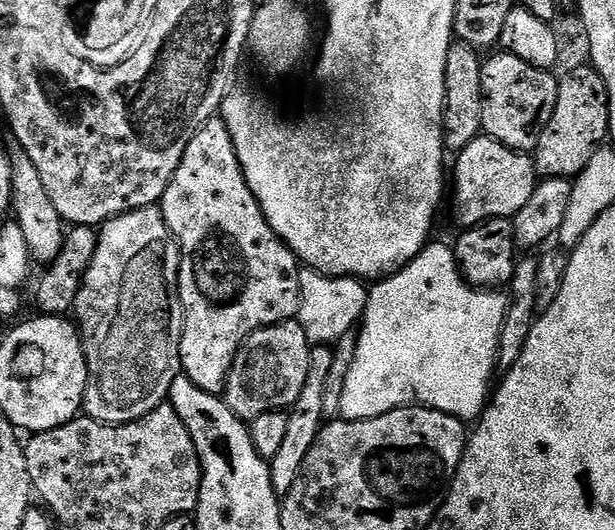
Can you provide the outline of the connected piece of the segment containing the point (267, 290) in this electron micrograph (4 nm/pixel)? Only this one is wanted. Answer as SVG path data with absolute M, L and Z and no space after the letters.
M222 119L206 121L197 131L197 135L193 135L189 147L185 147L185 155L181 159L181 163L169 183L169 187L165 191L161 208L169 231L179 243L179 298L183 304L183 338L181 339L182 372L190 381L197 383L197 387L219 395L222 394L227 384L227 376L231 370L231 364L244 339L253 331L263 328L264 325L276 325L282 321L290 321L298 314L299 271L301 265L295 254L287 248L285 242L273 231L273 227L269 227L269 223L265 219L265 215L261 211L261 207L257 203L253 191L249 191L243 169L240 167L239 160L235 154L233 139L229 135L227 125Z

